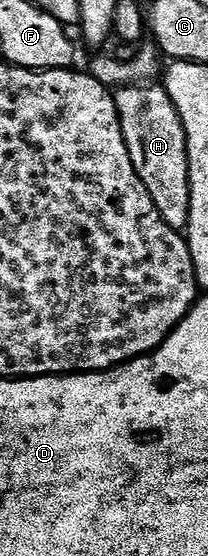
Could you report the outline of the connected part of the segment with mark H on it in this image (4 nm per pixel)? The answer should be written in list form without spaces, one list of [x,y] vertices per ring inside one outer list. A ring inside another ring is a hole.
[[[135,85],[119,87],[114,104],[120,117],[124,141],[132,157],[132,165],[162,220],[176,232],[185,232],[190,216],[190,170],[184,125],[172,105],[165,86]]]

